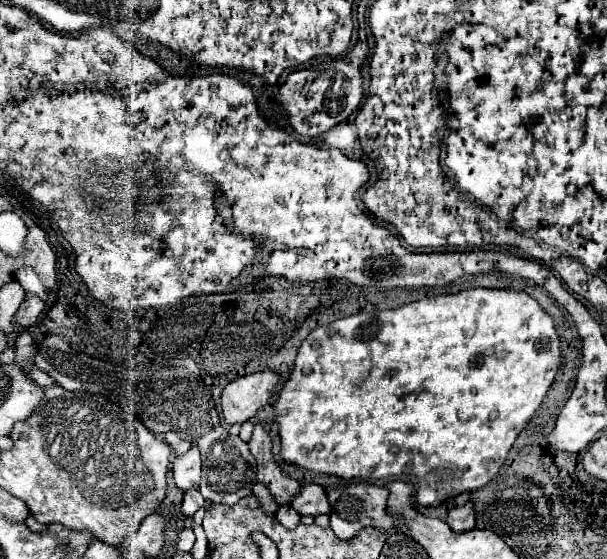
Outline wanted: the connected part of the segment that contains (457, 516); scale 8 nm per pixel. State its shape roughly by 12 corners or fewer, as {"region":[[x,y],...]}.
{"region":[[472,501],[450,509],[446,523],[454,533],[474,527]]}

